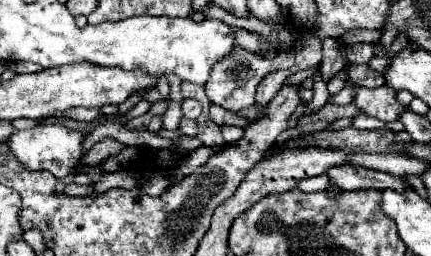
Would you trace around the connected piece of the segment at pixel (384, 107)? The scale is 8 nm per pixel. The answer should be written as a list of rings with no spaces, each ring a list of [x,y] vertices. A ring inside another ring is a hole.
[[[387,85],[379,87],[379,89],[357,87],[357,97],[353,103],[365,115],[377,117],[381,121],[397,121],[399,113],[403,113],[403,109],[407,109],[397,101],[397,91],[387,89]]]

